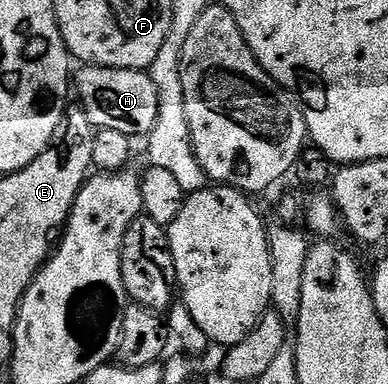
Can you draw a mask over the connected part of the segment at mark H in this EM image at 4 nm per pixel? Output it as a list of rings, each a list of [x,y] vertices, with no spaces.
[[[96,64],[79,70],[74,76],[74,96],[80,99],[79,107],[86,110],[96,129],[118,130],[133,138],[147,137],[154,130],[154,122],[158,120],[158,88],[147,71],[99,68]]]

